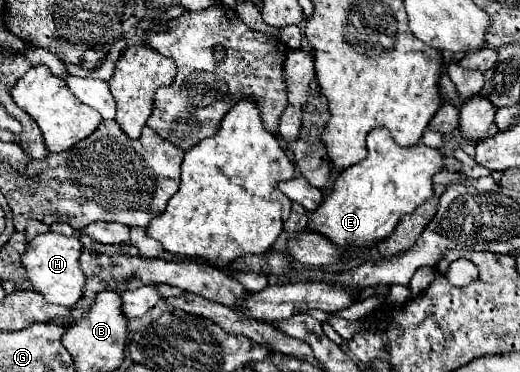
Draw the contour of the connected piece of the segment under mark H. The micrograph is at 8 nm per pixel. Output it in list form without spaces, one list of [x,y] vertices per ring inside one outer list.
[[[41,233],[37,235],[23,255],[23,265],[27,269],[27,279],[31,281],[33,289],[39,291],[49,303],[63,305],[63,307],[75,307],[75,303],[83,297],[85,291],[85,273],[79,267],[79,257],[83,253],[83,243],[79,241],[79,235],[59,235],[59,233]]]

